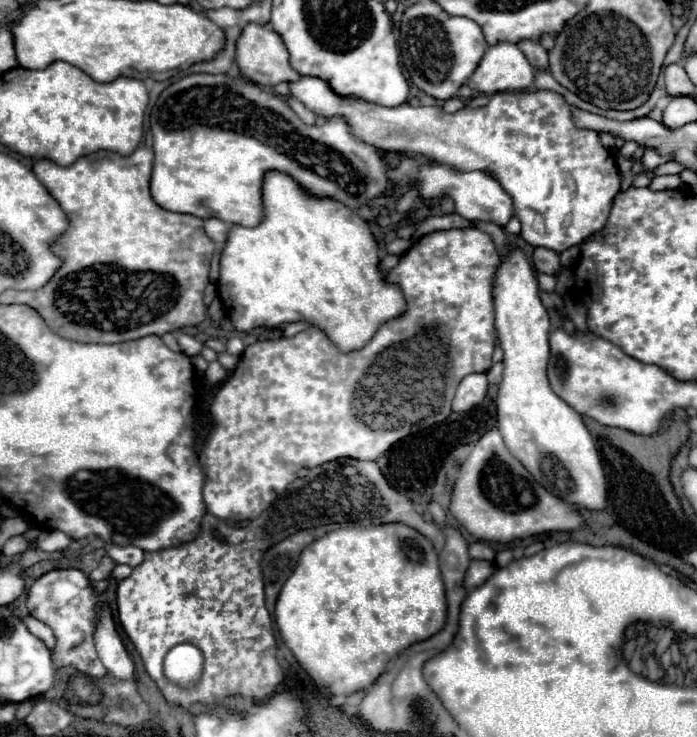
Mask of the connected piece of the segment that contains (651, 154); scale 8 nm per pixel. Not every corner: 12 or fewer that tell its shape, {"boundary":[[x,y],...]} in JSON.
{"boundary":[[647,148],[641,164],[647,170],[673,160],[661,156],[657,148]]}

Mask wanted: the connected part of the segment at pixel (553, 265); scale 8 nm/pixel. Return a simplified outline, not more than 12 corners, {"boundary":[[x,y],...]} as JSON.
{"boundary":[[547,248],[533,250],[535,270],[555,276],[561,270],[559,254]]}

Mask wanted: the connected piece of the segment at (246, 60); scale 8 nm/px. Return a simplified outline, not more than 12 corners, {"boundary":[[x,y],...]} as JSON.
{"boundary":[[247,24],[235,62],[265,88],[299,80],[271,24]]}

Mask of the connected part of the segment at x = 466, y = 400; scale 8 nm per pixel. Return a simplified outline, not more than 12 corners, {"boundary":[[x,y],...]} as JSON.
{"boundary":[[469,374],[461,380],[453,412],[467,412],[487,394],[487,376]]}

